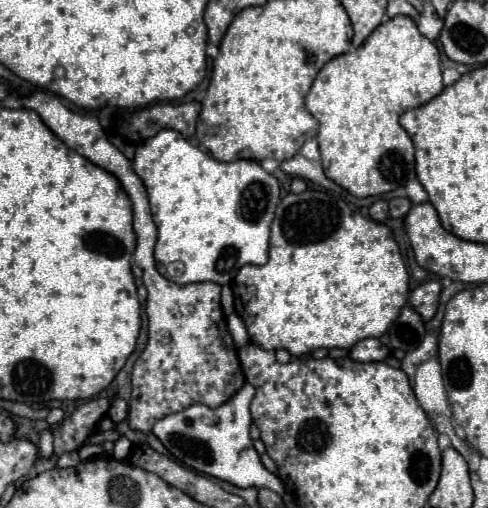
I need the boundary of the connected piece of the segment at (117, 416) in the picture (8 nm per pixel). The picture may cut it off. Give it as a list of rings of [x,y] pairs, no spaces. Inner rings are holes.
[[[116,399],[110,406],[108,416],[117,424],[127,418],[128,410],[128,404],[123,399]]]

